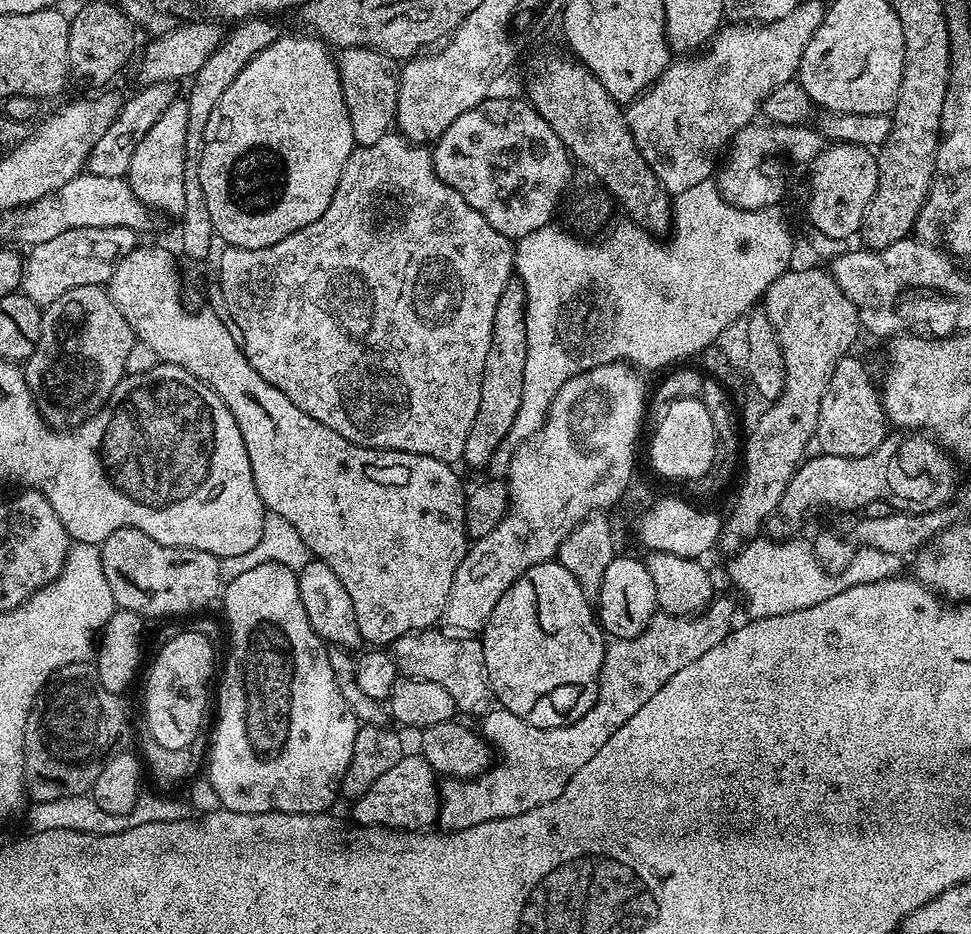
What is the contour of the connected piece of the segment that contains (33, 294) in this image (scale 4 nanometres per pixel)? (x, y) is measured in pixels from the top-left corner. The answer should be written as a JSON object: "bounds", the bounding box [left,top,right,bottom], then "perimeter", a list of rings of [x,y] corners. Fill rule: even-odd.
{"bounds":[22,227,138,306],"perimeter":[[[80,227],[58,234],[58,238],[50,238],[50,242],[42,242],[29,251],[32,253],[26,256],[22,291],[34,303],[47,306],[66,294],[66,290],[91,284],[107,285],[116,268],[116,261],[137,244],[138,234],[128,227]]]}

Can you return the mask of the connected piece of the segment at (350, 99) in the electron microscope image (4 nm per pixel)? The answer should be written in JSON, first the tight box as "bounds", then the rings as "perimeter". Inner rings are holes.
{"bounds":[335,48,400,146],"perimeter":[[[341,48],[335,62],[356,143],[374,146],[378,138],[389,135],[394,124],[400,84],[397,61],[377,48]]]}

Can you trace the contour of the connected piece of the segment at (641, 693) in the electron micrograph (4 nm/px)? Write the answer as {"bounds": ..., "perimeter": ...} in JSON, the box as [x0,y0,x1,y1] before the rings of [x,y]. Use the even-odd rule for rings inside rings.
{"bounds":[439,598,733,833],"perimeter":[[[716,598],[697,615],[657,614],[642,634],[625,640],[613,639],[604,649],[594,706],[590,706],[582,718],[566,726],[530,726],[499,706],[483,713],[479,731],[495,751],[496,748],[500,751],[500,765],[474,780],[448,778],[440,784],[439,827],[454,833],[554,802],[554,798],[564,793],[570,778],[574,778],[574,774],[578,774],[578,770],[582,770],[582,766],[606,746],[610,734],[614,734],[618,726],[634,718],[634,714],[638,714],[638,710],[642,710],[642,706],[646,706],[646,702],[650,702],[650,698],[654,698],[654,694],[658,694],[678,670],[690,666],[690,662],[698,662],[706,650],[714,650],[714,646],[721,644],[733,624],[731,602]]]}

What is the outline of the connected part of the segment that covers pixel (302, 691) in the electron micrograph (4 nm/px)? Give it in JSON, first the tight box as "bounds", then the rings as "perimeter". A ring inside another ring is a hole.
{"bounds":[206,562,358,814],"perimeter":[[[257,562],[252,570],[246,574],[241,574],[238,578],[227,581],[222,588],[222,601],[224,600],[224,620],[228,623],[228,657],[223,657],[222,668],[224,664],[224,673],[219,673],[218,684],[220,680],[220,713],[216,716],[216,733],[212,736],[212,749],[208,752],[208,772],[206,779],[212,783],[214,790],[218,790],[218,798],[223,807],[229,808],[232,812],[241,812],[242,814],[262,814],[263,812],[328,812],[331,804],[338,800],[340,783],[346,774],[346,766],[350,766],[350,754],[354,754],[354,738],[358,721],[350,706],[346,706],[346,698],[338,694],[338,682],[334,682],[334,670],[330,670],[330,658],[328,657],[328,648],[320,635],[310,626],[310,618],[306,618],[306,606],[302,606],[302,594],[298,594],[298,582],[296,581],[297,573],[292,572],[282,564],[273,564],[269,562]]]}

